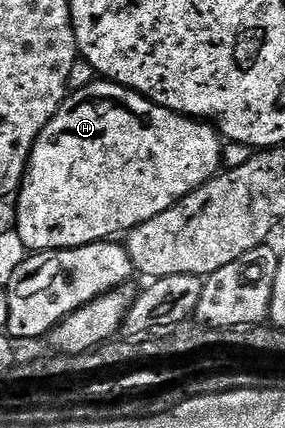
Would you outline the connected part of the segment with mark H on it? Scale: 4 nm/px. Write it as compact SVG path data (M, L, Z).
M96 79L88 87L73 90L64 98L54 118L47 123L44 131L40 131L30 156L30 165L26 168L26 178L22 180L22 187L16 194L16 234L18 233L19 239L30 248L30 251L75 249L125 235L140 223L148 223L148 219L156 219L160 211L168 211L168 207L172 207L180 199L184 199L189 193L199 189L206 181L211 181L223 168L223 144L223 138L213 124L186 117L182 113L174 113L164 105L149 101L135 89L126 89L122 85L117 85L115 81Z

